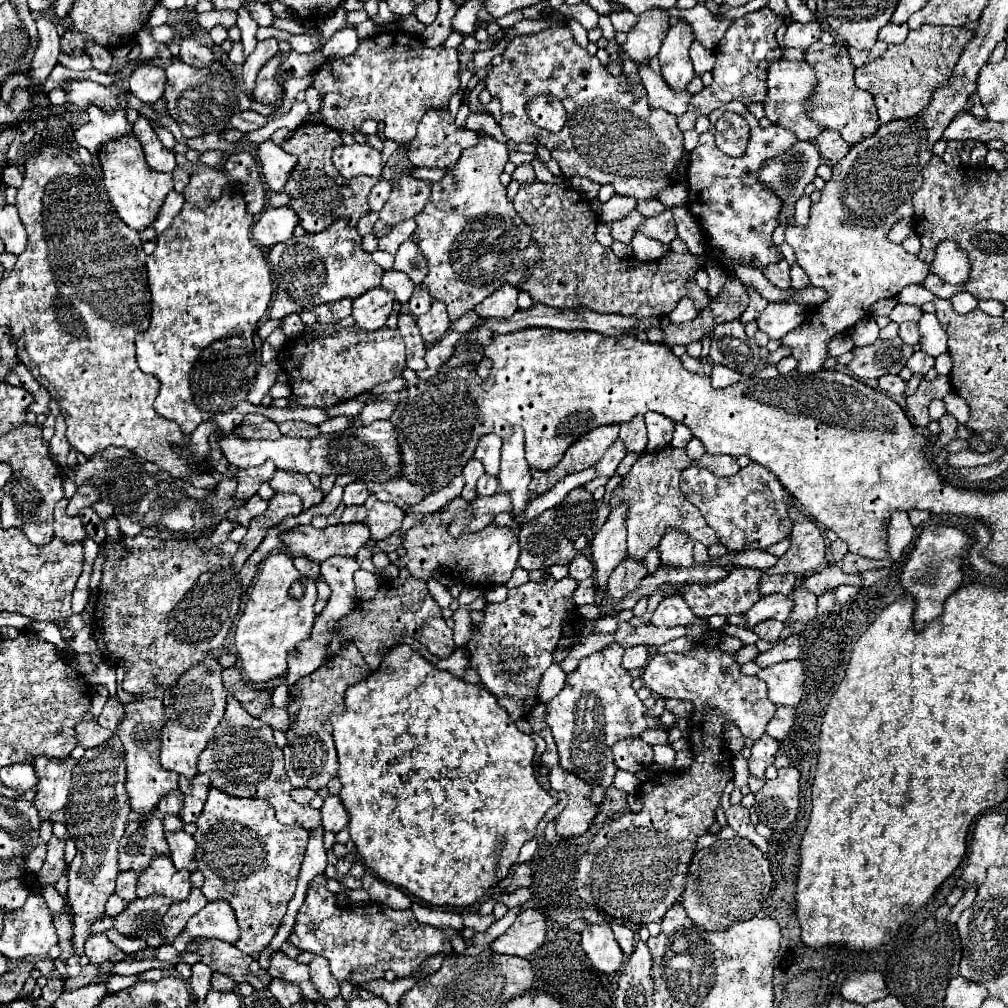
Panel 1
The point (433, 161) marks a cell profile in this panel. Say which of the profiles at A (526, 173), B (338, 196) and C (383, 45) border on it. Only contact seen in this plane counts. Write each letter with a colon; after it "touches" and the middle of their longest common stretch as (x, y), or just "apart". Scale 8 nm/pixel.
A: apart
B: apart
C: touches (419, 122)

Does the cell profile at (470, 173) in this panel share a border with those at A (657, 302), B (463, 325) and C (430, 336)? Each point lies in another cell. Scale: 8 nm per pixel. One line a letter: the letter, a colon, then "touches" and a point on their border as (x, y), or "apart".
A: touches (539, 245)
B: touches (462, 315)
C: touches (445, 305)

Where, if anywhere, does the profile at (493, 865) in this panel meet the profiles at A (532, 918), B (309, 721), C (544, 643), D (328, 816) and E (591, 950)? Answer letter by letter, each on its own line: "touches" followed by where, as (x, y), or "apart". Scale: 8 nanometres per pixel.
A: apart
B: touches (339, 714)
C: touches (497, 702)
D: touches (345, 809)
E: apart

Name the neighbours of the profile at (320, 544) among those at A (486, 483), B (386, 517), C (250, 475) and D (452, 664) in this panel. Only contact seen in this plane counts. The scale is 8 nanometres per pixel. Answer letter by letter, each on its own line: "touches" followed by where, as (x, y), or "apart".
A: apart
B: touches (369, 531)
C: apart
D: apart

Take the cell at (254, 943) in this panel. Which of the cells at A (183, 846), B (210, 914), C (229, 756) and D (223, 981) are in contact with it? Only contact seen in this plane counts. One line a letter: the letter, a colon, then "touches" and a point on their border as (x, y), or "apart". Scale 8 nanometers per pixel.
A: touches (194, 851)
B: touches (233, 913)
C: touches (263, 799)
D: apart

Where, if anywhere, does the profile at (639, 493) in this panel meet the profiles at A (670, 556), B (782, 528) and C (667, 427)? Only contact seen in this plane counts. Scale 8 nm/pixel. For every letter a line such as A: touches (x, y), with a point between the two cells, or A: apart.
A: touches (676, 528)
B: touches (695, 505)
C: touches (659, 451)

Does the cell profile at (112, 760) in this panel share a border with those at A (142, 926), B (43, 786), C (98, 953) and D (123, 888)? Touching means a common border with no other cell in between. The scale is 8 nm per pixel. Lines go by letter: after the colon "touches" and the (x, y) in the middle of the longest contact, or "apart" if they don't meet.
A: touches (93, 921)
B: touches (70, 784)
C: touches (84, 943)
D: touches (115, 882)

